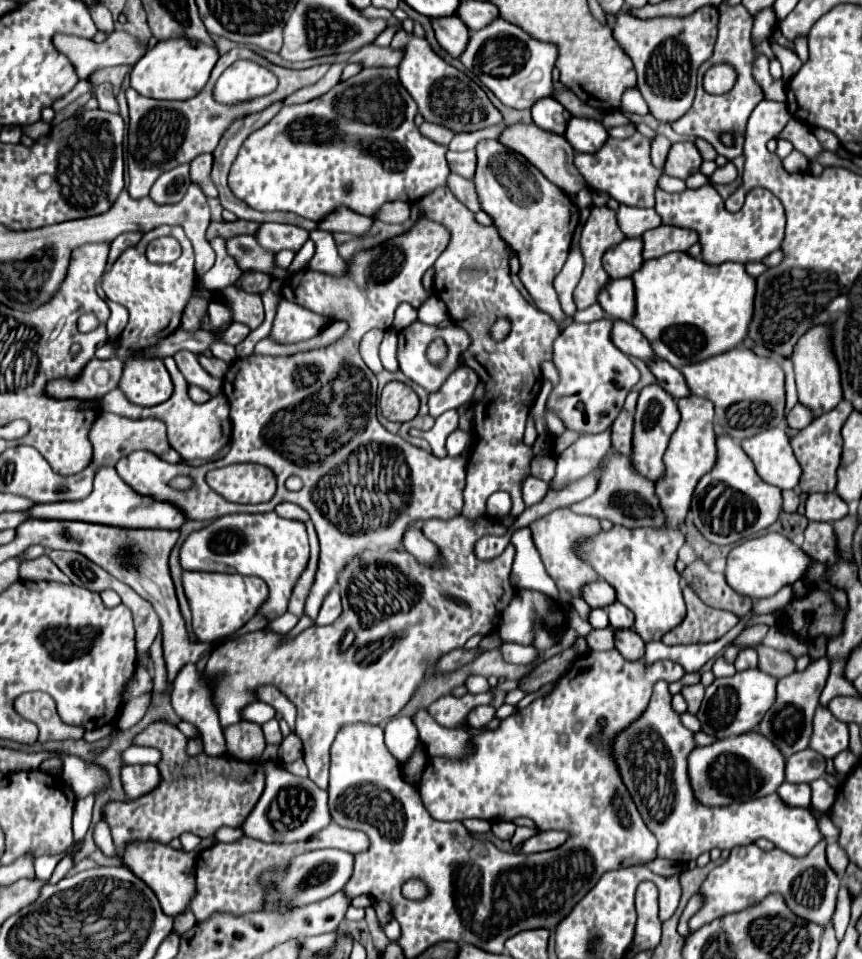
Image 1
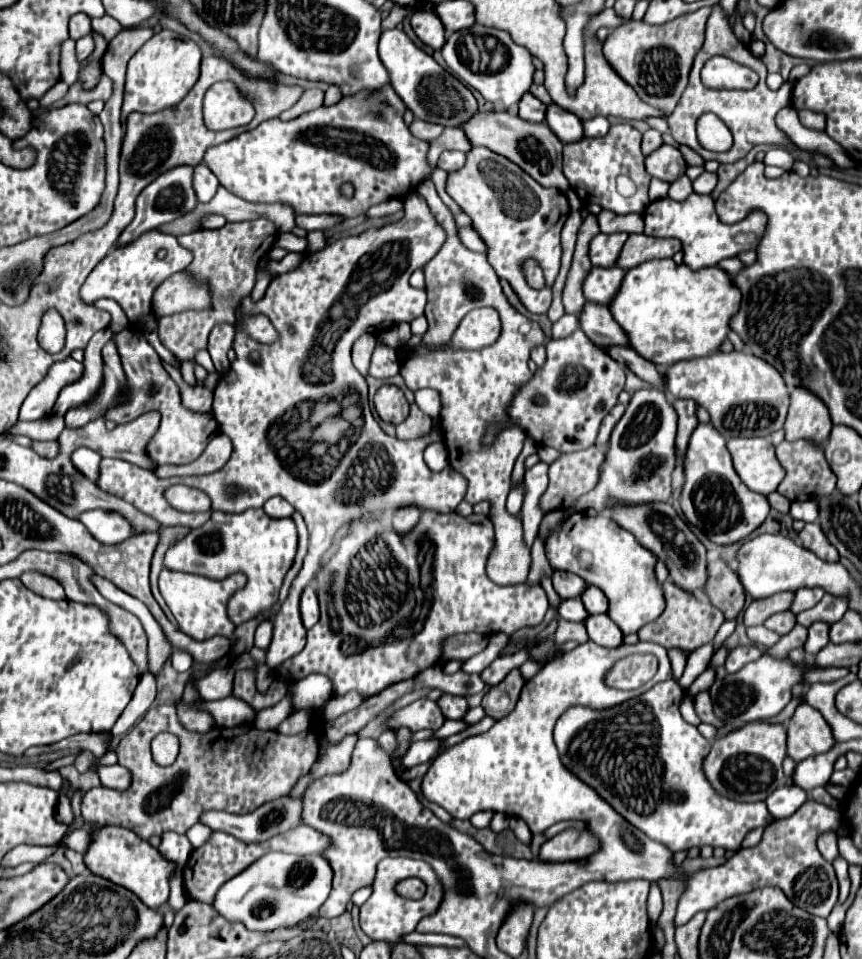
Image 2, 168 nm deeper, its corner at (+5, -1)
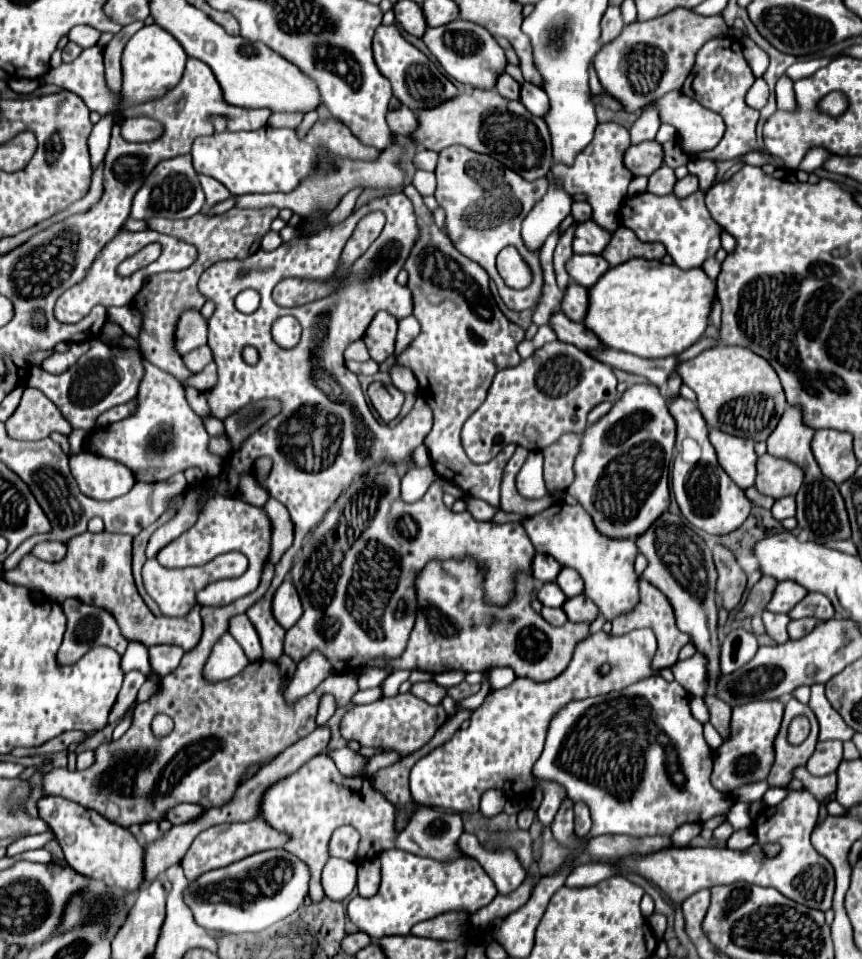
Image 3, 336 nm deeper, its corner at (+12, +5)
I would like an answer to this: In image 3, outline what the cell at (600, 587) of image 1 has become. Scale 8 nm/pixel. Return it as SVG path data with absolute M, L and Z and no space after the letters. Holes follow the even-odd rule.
M536 553L532 559L532 575L534 579L538 579L540 583L548 583L548 581L556 581L556 573L560 573L560 563L554 561L554 557Z

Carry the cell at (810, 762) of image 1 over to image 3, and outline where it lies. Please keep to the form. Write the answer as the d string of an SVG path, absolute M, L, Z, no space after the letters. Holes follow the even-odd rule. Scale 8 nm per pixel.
M826 741L816 745L816 751L810 757L806 769L812 775L828 775L834 773L840 763L842 763L842 741Z

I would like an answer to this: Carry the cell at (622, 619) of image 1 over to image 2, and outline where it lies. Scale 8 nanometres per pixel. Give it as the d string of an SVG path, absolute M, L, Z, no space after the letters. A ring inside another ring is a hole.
M589 585L587 591L583 593L581 601L583 601L583 605L587 607L587 611L589 611L591 615L601 615L601 613L607 613L607 611L609 611L607 597L603 595L603 591L599 591L599 587Z

